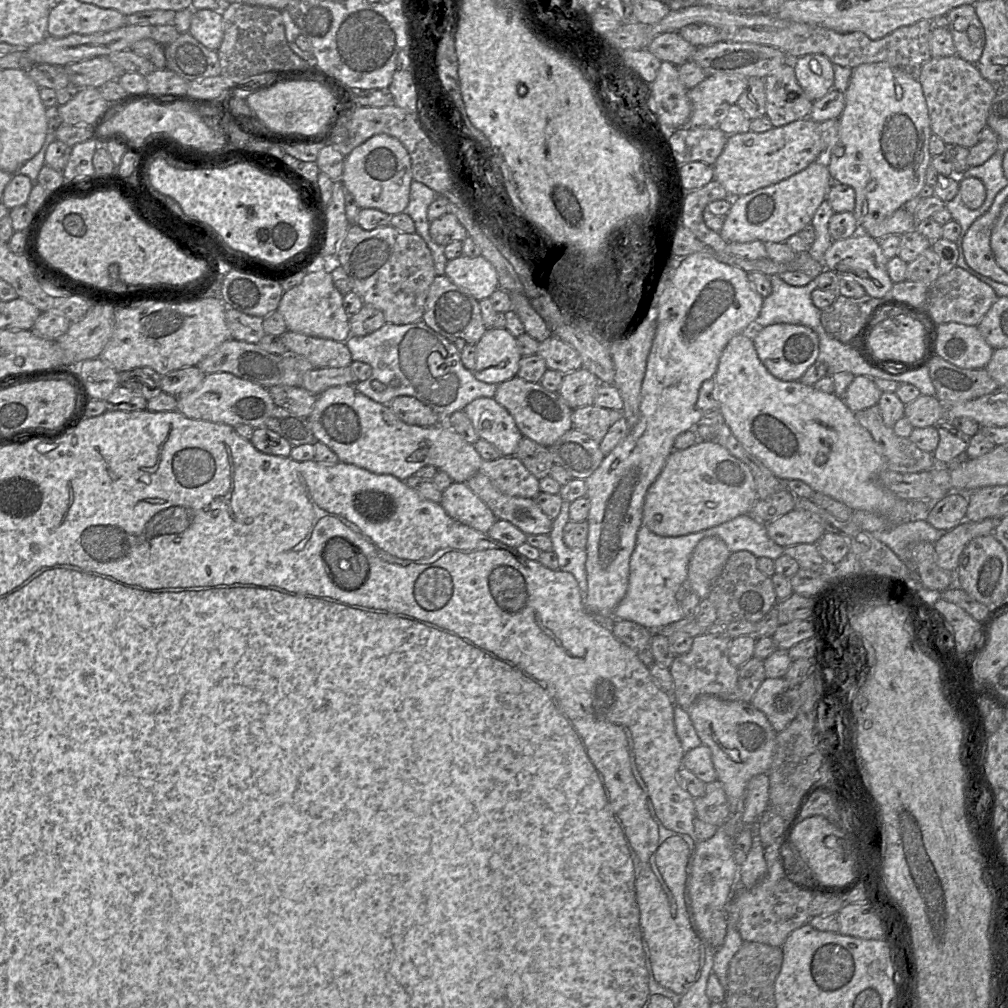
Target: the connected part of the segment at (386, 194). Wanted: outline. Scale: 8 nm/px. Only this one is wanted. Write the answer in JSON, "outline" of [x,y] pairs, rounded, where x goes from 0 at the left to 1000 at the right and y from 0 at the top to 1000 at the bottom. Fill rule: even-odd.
{"outline":[[[373,133],[352,146],[341,158],[338,181],[357,206],[375,207],[388,214],[401,211],[410,180],[408,158],[400,143],[384,133]]]}

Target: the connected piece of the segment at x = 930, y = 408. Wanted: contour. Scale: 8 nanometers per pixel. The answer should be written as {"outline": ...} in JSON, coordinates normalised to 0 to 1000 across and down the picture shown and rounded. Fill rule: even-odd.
{"outline":[[[914,391],[898,402],[897,414],[901,416],[906,425],[928,423],[930,419],[938,416],[938,403],[929,393]]]}

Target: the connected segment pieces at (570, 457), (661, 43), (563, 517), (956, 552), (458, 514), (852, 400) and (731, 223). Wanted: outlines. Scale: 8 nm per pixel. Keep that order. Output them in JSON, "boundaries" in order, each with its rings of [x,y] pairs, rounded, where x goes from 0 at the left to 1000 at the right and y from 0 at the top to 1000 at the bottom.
{"boundaries":[[[[569,424],[544,445],[549,459],[575,475],[585,473],[600,453],[593,438]]],[[[666,32],[651,36],[642,49],[657,62],[664,62],[674,66],[686,59],[690,47],[673,32]]],[[[559,497],[557,507],[549,516],[545,532],[555,556],[555,565],[565,567],[572,575],[578,597],[582,590],[581,545],[564,544],[559,536],[559,525],[564,516],[565,498]]],[[[979,514],[970,518],[955,516],[950,522],[939,527],[927,539],[930,561],[937,565],[947,567],[957,542],[968,533],[986,530],[992,517],[990,514]]],[[[449,478],[438,488],[437,501],[447,514],[479,529],[494,516],[462,478]]],[[[848,373],[836,391],[835,397],[847,410],[870,402],[875,388],[862,373]]],[[[817,157],[812,158],[781,178],[726,197],[713,232],[721,241],[750,238],[777,241],[805,221],[826,182]]]]}

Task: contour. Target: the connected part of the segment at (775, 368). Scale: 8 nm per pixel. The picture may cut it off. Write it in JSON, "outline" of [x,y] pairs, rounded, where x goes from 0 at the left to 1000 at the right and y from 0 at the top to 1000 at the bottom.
{"outline":[[[764,321],[748,329],[746,335],[751,351],[758,363],[768,374],[777,378],[794,377],[813,352],[812,332],[804,324],[798,322]]]}

